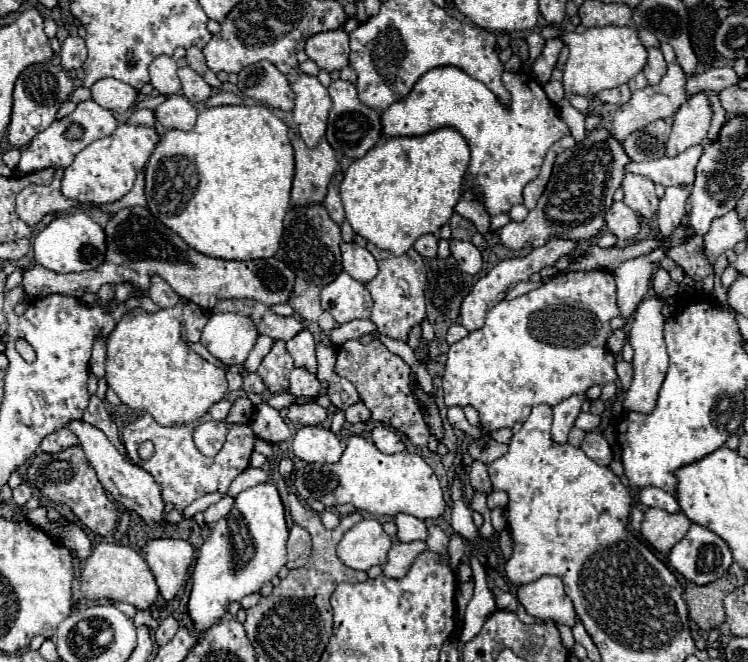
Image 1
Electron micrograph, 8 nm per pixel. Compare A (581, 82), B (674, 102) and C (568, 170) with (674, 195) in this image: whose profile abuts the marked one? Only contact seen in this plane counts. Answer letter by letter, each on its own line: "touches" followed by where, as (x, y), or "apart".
A: apart
B: apart
C: apart

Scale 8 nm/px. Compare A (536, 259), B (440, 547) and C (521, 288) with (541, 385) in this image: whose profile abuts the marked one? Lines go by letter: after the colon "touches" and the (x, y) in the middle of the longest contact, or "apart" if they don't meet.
A: touches (486, 315)
B: apart
C: touches (522, 295)

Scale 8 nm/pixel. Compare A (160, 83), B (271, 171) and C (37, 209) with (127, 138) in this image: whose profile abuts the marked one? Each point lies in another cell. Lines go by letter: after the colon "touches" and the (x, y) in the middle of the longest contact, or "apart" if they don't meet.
A: apart
B: touches (151, 152)
C: touches (71, 198)

